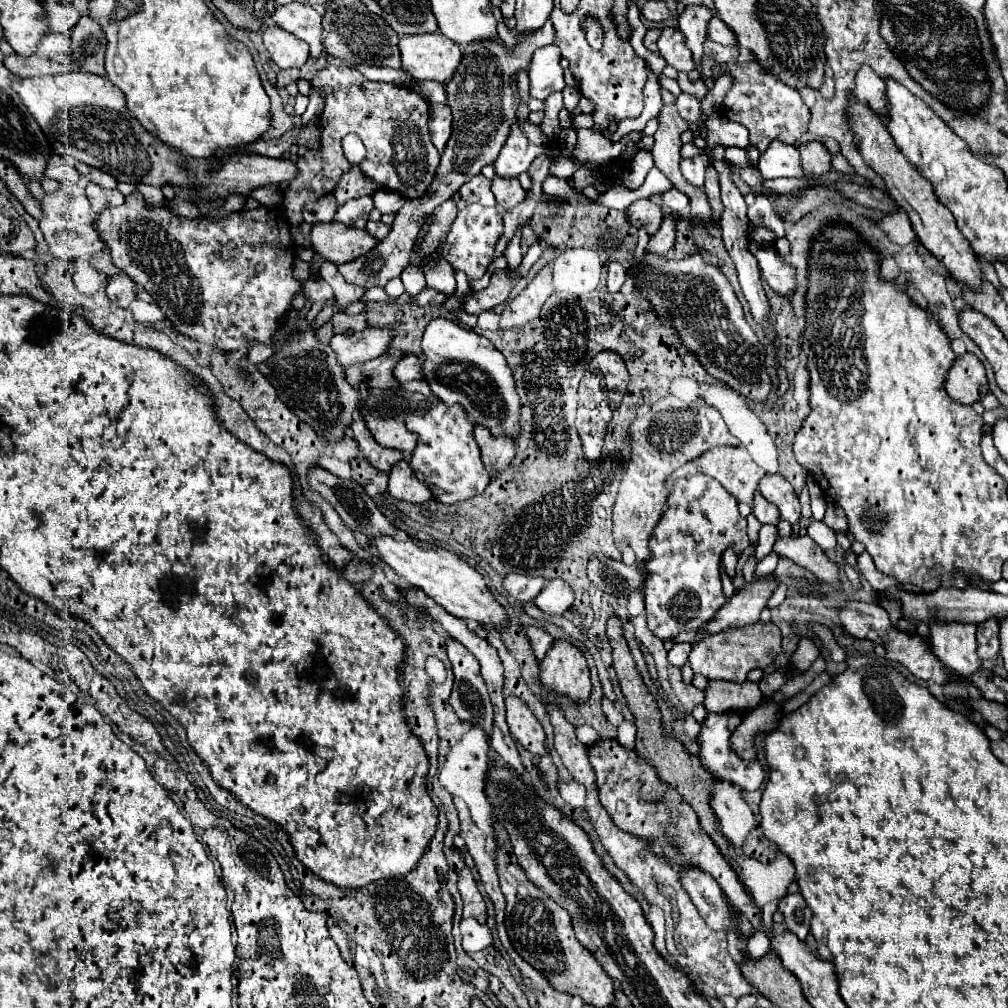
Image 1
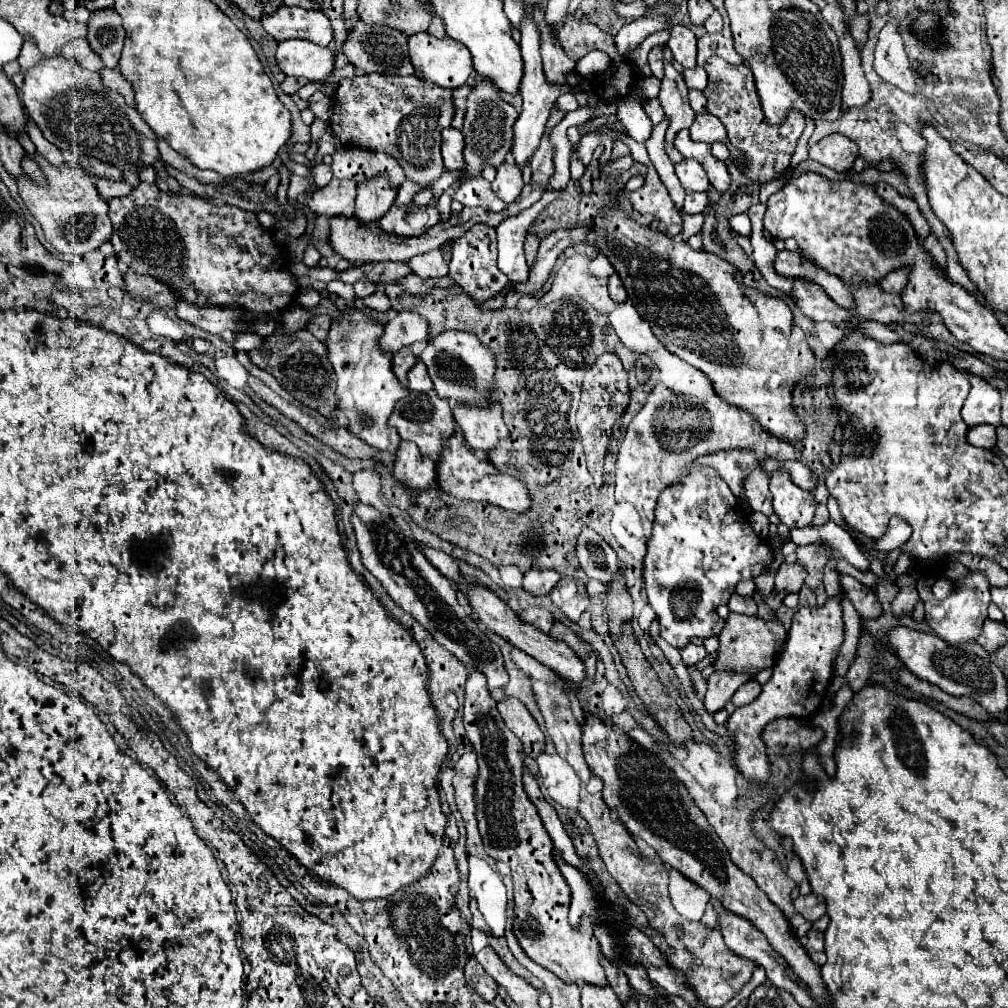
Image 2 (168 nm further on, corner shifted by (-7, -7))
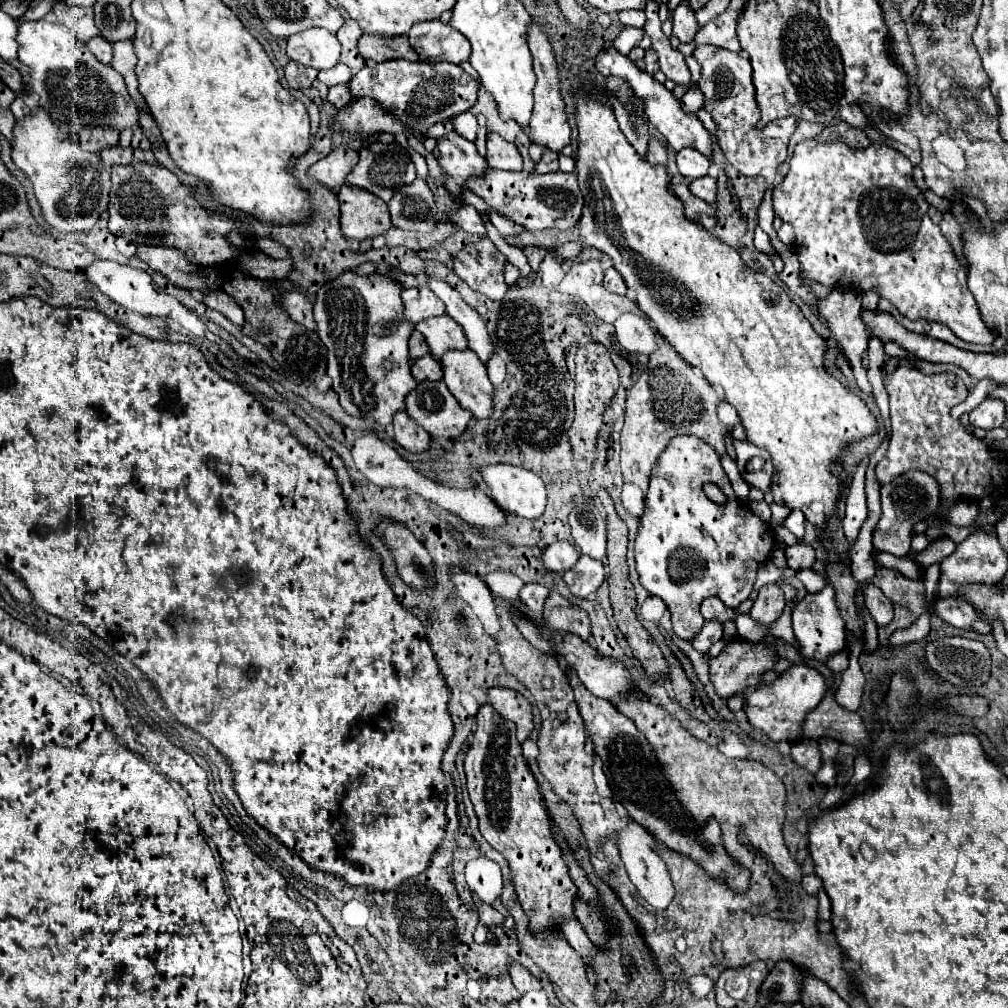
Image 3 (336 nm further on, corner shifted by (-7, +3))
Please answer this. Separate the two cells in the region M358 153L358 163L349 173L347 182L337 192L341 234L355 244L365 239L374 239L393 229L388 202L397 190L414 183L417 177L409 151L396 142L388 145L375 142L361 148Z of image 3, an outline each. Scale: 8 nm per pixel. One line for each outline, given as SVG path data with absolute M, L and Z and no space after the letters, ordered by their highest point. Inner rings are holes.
M396 142L389 143L372 143L358 150L359 160L349 176L347 182L359 189L365 189L379 197L385 203L393 197L393 194L404 186L414 183L416 179L415 165L411 160L411 155L407 149L403 149Z
M345 182L337 192L340 207L341 234L358 244L387 233L394 225L388 203L365 189Z

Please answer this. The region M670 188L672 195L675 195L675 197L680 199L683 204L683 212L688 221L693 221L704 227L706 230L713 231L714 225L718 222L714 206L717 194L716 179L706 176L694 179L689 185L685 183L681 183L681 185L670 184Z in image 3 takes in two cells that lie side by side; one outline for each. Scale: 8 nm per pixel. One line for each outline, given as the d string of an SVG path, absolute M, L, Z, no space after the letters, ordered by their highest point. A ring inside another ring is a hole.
M709 176L694 179L689 183L688 189L692 194L705 201L705 203L715 204L717 194L716 179Z
M681 183L681 185L670 184L670 188L672 195L680 199L683 204L683 212L688 221L693 221L706 230L713 231L714 225L718 222L714 204L705 203L705 201L698 199L685 183Z

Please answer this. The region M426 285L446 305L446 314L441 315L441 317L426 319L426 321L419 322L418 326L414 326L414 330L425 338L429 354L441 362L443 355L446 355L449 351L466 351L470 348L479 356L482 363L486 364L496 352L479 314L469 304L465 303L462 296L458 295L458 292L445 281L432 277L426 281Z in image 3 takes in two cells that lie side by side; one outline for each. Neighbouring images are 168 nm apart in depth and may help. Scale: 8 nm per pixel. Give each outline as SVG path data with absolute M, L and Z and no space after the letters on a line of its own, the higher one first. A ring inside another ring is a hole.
M432 277L426 281L426 285L446 305L446 315L459 323L467 337L469 348L479 356L483 364L486 364L496 352L479 314L445 281Z
M449 315L432 317L421 321L414 330L423 335L427 343L429 354L441 362L443 355L449 351L466 351L469 349L469 342L465 337L463 329Z

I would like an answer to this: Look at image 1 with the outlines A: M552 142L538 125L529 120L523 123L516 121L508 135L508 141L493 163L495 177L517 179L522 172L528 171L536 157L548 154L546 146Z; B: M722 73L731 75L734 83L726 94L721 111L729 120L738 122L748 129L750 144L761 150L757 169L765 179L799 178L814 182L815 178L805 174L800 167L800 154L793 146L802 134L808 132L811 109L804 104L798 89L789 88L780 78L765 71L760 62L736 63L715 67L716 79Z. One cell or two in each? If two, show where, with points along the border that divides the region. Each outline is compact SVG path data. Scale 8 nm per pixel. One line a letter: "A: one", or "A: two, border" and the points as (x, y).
A: one
B: two, border (792, 144), (775, 138), (763, 151)

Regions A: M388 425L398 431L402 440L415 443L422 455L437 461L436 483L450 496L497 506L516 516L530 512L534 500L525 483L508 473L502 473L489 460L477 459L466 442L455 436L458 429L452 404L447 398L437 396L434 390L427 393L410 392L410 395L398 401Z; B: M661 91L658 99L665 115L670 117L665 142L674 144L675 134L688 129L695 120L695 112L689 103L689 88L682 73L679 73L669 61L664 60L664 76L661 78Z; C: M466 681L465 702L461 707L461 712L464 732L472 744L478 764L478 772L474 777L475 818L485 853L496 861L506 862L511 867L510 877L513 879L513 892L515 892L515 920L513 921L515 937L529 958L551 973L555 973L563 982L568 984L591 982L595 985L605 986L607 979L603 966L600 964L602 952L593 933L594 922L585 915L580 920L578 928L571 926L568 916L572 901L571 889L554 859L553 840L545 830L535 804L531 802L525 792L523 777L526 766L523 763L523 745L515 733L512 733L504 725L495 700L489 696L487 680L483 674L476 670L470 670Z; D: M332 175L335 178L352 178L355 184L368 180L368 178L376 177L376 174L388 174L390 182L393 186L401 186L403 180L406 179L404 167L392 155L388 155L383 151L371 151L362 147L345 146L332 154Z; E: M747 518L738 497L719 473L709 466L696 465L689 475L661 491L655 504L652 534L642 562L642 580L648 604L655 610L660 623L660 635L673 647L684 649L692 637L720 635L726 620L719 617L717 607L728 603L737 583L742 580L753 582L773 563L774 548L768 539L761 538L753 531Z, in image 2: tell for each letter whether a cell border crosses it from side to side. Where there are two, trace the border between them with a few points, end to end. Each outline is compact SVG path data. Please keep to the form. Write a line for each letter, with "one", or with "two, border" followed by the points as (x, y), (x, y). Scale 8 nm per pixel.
A: two, border (454, 434), (445, 442), (437, 460)
B: one
C: one
D: one
E: one

